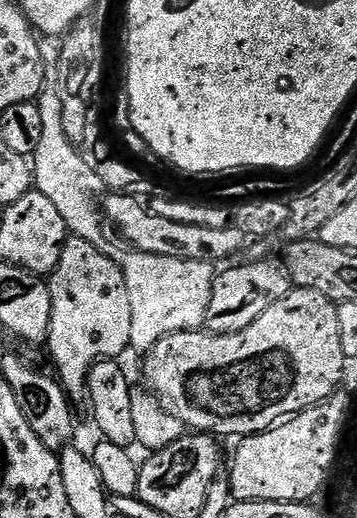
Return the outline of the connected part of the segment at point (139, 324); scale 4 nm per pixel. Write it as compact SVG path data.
M50 39L39 40L38 46L44 59L45 88L43 88L42 94L38 96L36 104L40 107L40 119L44 122L44 132L42 132L40 138L40 147L36 147L32 158L33 188L37 192L48 195L48 199L52 199L52 204L59 209L60 216L64 218L67 230L73 236L80 239L88 239L88 243L95 245L101 253L111 257L120 267L120 271L124 275L124 283L128 287L128 303L132 303L130 349L133 352L136 351L139 355L145 355L154 348L156 343L160 343L160 339L164 339L168 335L173 333L193 333L201 330L205 326L206 316L208 315L208 303L212 299L212 287L214 286L214 278L216 276L215 266L209 261L185 261L175 257L161 257L151 253L131 251L121 244L118 244L119 246L113 245L106 238L106 233L102 230L102 225L104 226L104 213L100 208L100 201L97 201L97 197L98 193L105 194L107 187L100 179L100 175L96 175L94 166L84 163L81 152L76 148L75 142L71 141L70 137L64 133L64 126L61 122L63 108L61 107L57 85L59 82L57 74L59 46Z

